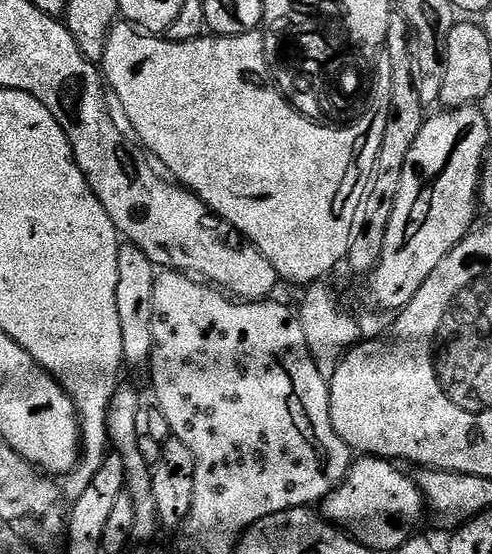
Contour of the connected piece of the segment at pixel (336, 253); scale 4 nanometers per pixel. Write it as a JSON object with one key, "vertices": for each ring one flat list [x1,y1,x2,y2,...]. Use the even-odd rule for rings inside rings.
{"vertices":[[118,21,113,24,111,33,107,37,105,56,101,59,100,66,103,68,103,78,112,98,113,95,117,98,122,113,129,118,129,123,133,126,134,133,137,134,138,140,136,139,136,142,180,186,198,195,212,214,218,215,220,219,227,220,238,235,244,235,250,243,254,243,259,249,259,253,263,253,263,257,267,257,267,261,271,261,278,280,285,282,286,279,289,283,305,283,304,285,316,284,318,281,324,280,321,278,340,259,342,262,348,256,349,246,351,245,351,221,355,221,355,209,359,209,359,201,365,192,368,181,365,175,368,174,369,166,375,165,379,145,383,145,381,133,383,126,385,126,385,116,389,105,388,78,381,77,377,87,375,83,371,91,371,105,364,108,356,121,348,125,322,125,320,122,308,119,300,111,296,111,271,82,269,70,265,64,265,37,260,30,248,31,242,35,210,34,208,37,187,41,171,41,166,37,144,34,132,25,124,21]]}

